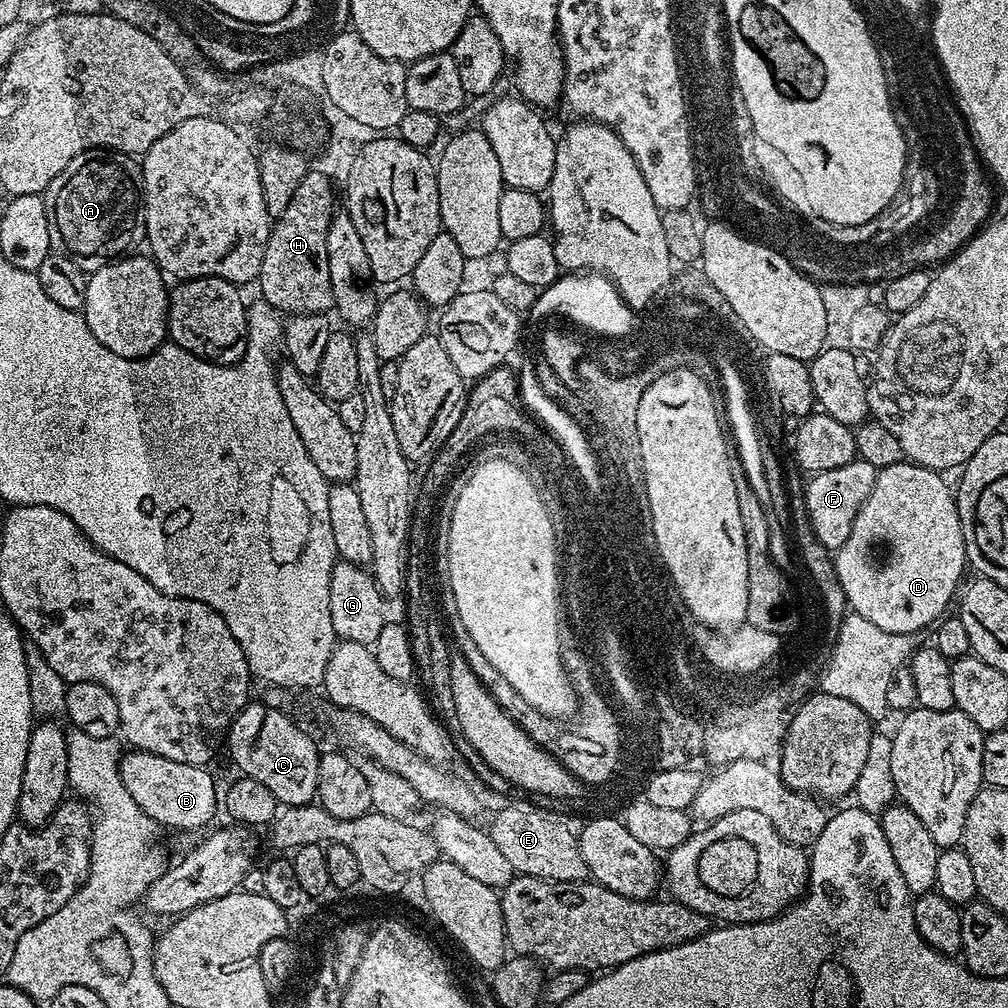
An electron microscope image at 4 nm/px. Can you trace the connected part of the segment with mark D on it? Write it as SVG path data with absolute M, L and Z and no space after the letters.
M901 462L879 469L876 474L876 481L874 482L874 490L870 490L870 498L866 498L862 510L858 510L858 518L854 518L854 530L850 530L850 538L846 538L846 542L841 548L835 549L836 573L842 582L842 590L844 591L844 599L847 607L855 615L874 622L874 626L882 626L882 630L916 634L919 628L926 627L928 623L931 625L945 611L943 608L951 600L953 603L954 597L957 595L958 587L956 588L956 579L959 578L960 571L966 568L964 535L962 534L962 521L956 509L956 497L953 489L951 487L947 488L944 485L943 478L940 476L943 475L940 475L931 468L923 468L922 465L911 462Z

